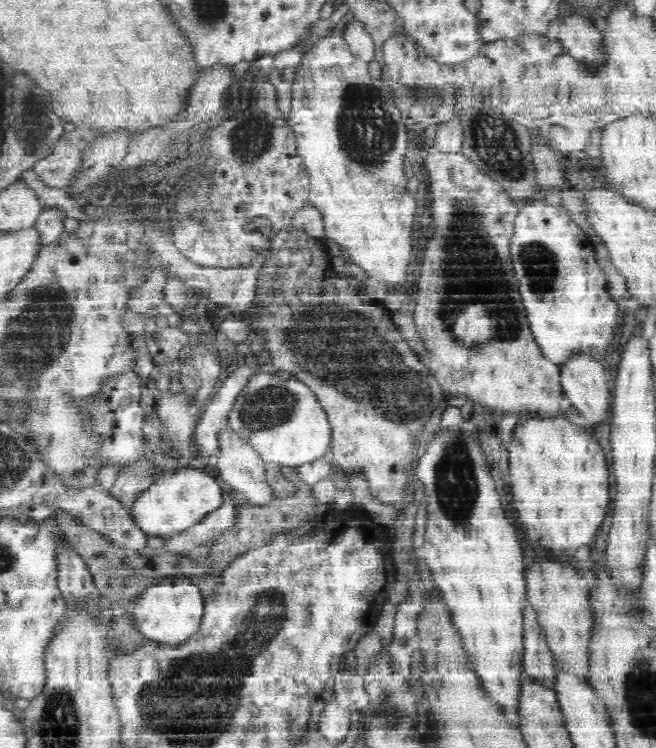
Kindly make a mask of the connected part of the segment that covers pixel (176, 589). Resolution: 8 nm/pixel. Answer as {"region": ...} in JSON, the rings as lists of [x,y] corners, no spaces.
{"region":[[[167,578],[147,588],[133,602],[135,620],[140,632],[148,640],[178,645],[199,631],[205,613],[205,595],[190,578]]]}

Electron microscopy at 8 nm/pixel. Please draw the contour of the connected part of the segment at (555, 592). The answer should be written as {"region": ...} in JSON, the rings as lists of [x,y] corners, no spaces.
{"region":[[[539,560],[528,568],[527,597],[529,605],[536,611],[537,621],[553,652],[557,674],[576,674],[589,678],[589,644],[596,630],[596,610],[593,610],[592,591],[587,574],[578,572],[580,566],[570,563]]]}

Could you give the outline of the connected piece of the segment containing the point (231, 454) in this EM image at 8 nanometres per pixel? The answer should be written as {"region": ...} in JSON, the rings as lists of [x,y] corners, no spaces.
{"region":[[[230,426],[226,427],[220,435],[217,464],[215,465],[218,477],[232,486],[239,496],[246,500],[246,503],[254,506],[273,505],[278,499],[274,498],[274,493],[270,483],[267,481],[266,467],[260,453],[248,442],[240,438],[233,432]]]}

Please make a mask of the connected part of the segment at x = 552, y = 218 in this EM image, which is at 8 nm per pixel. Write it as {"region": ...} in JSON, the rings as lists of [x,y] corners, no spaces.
{"region":[[[539,198],[538,202],[523,202],[519,207],[509,244],[518,294],[542,356],[559,367],[569,365],[576,357],[590,357],[598,362],[604,360],[608,348],[612,348],[612,342],[616,340],[616,334],[619,334],[620,304],[608,294],[607,274],[598,263],[597,250],[590,236],[576,225],[564,207],[554,207]]]}

